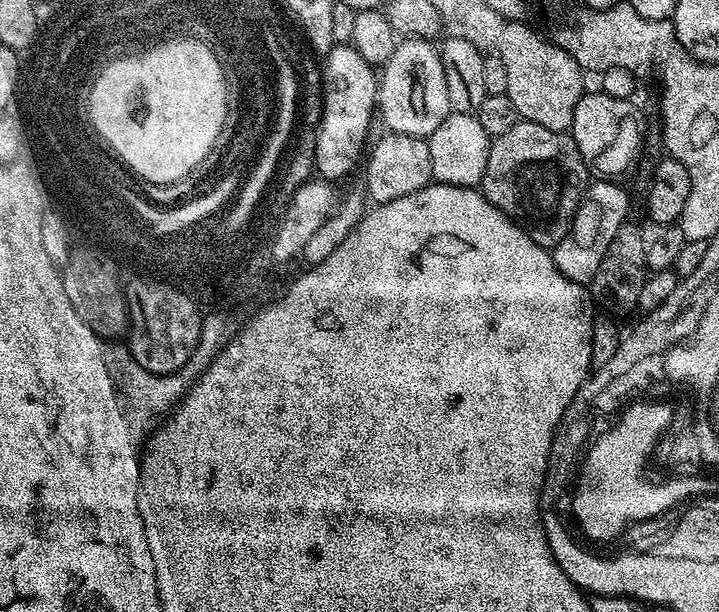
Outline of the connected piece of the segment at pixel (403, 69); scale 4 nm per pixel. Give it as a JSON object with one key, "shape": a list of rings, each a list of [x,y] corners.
{"shape":[[[401,39],[378,76],[378,116],[384,119],[385,129],[427,138],[442,126],[451,111],[450,90],[446,90],[437,45],[432,40]]]}

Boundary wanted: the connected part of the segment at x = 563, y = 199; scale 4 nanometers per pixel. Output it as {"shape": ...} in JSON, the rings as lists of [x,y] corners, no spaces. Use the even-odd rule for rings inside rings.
{"shape":[[[520,120],[512,129],[489,143],[486,174],[480,179],[479,187],[484,199],[489,200],[498,211],[519,224],[520,229],[534,243],[551,250],[557,248],[562,238],[566,238],[566,234],[572,229],[576,211],[586,195],[589,183],[588,167],[584,165],[582,154],[568,132],[546,130],[546,126]]]}

